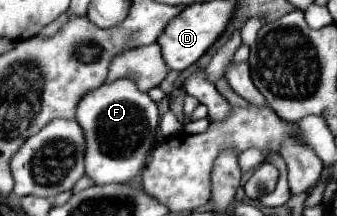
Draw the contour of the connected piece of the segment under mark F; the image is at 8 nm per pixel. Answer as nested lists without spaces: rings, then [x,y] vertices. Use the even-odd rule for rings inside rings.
[[[121,79],[89,91],[79,101],[79,113],[75,119],[87,135],[85,173],[97,185],[131,181],[143,169],[145,157],[155,141],[159,111],[155,101],[147,93],[141,93],[135,83]]]

